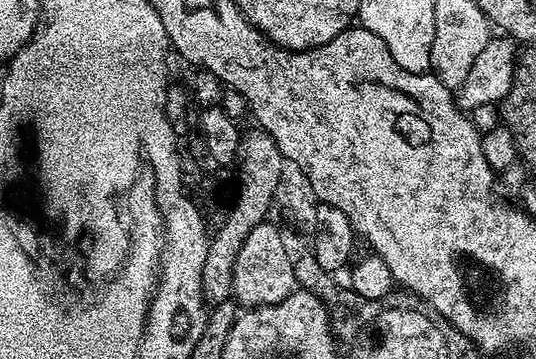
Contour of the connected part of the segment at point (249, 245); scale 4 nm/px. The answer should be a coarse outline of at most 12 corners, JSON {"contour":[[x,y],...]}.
{"contour":[[278,224],[238,251],[237,306],[281,303],[297,291]]}

